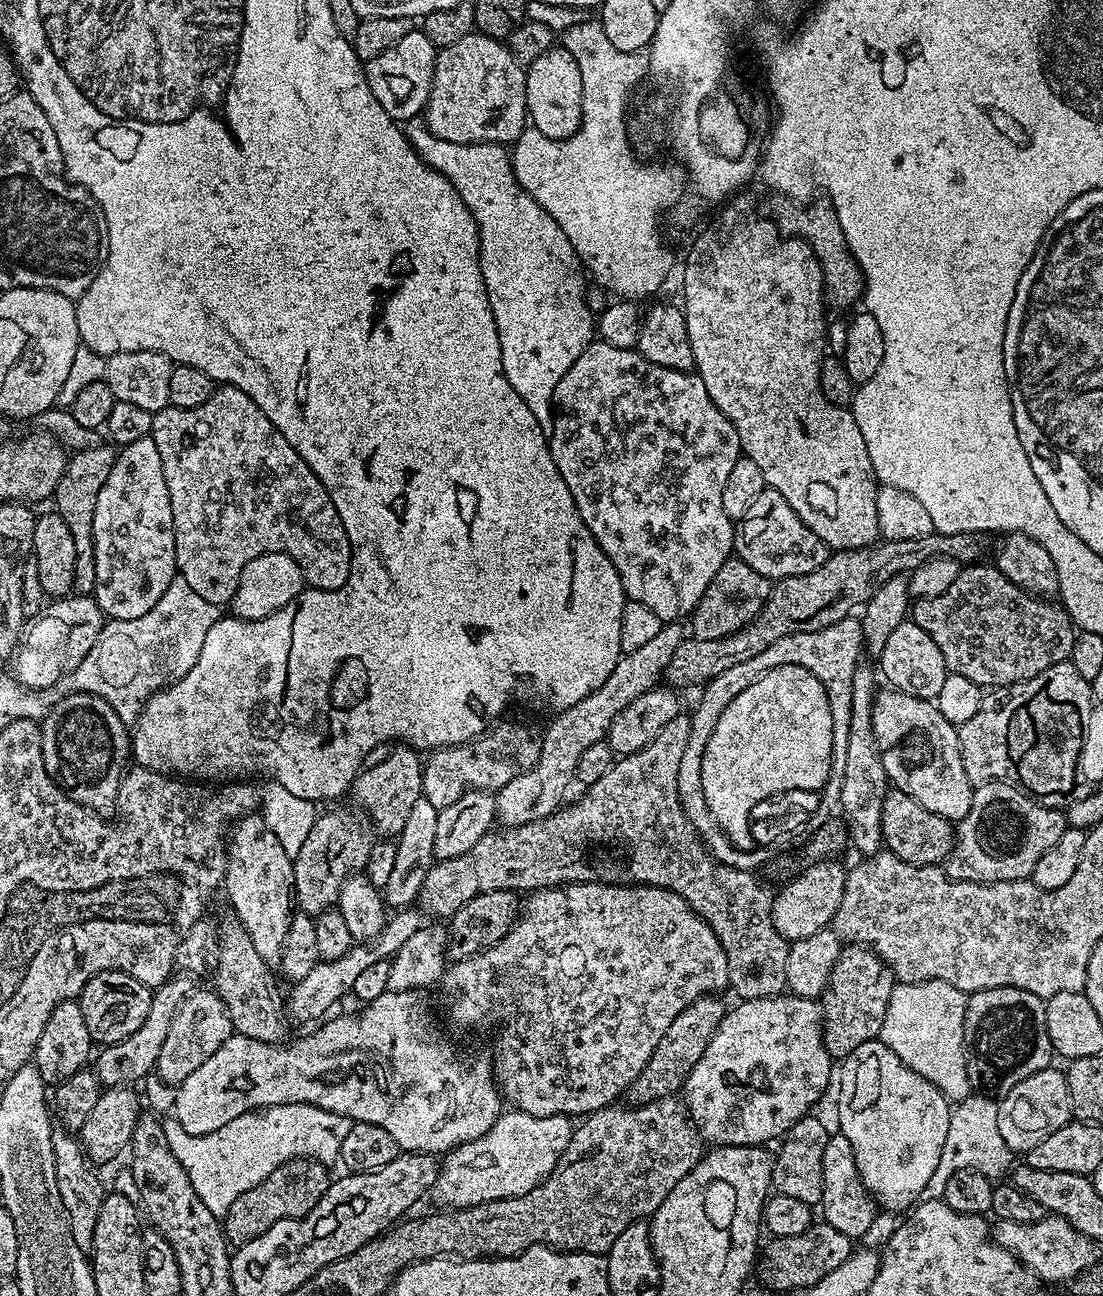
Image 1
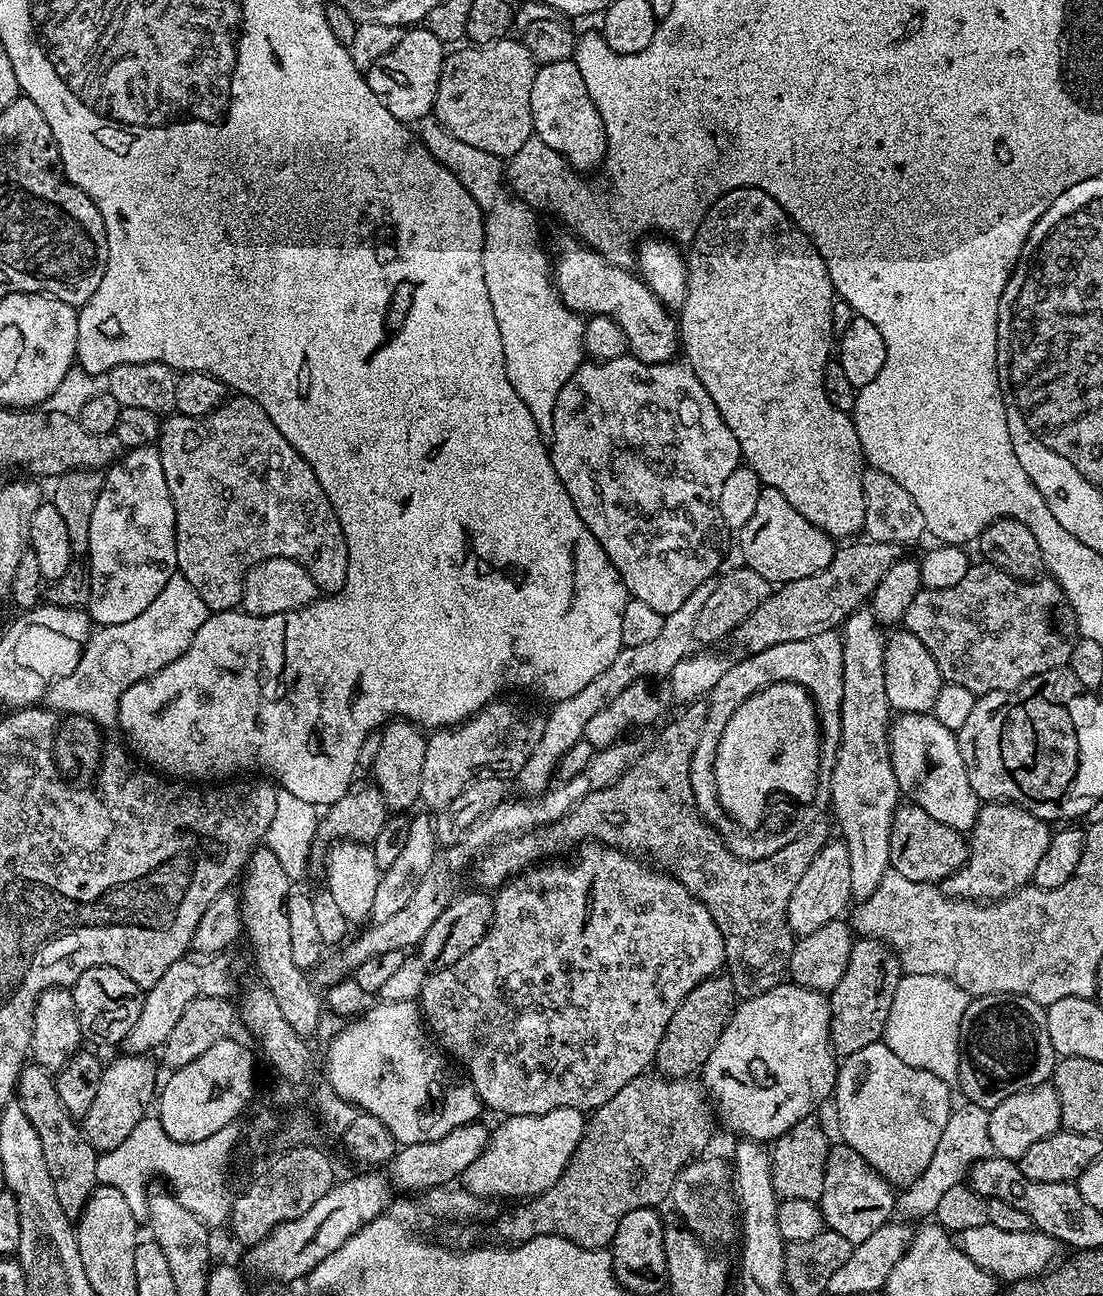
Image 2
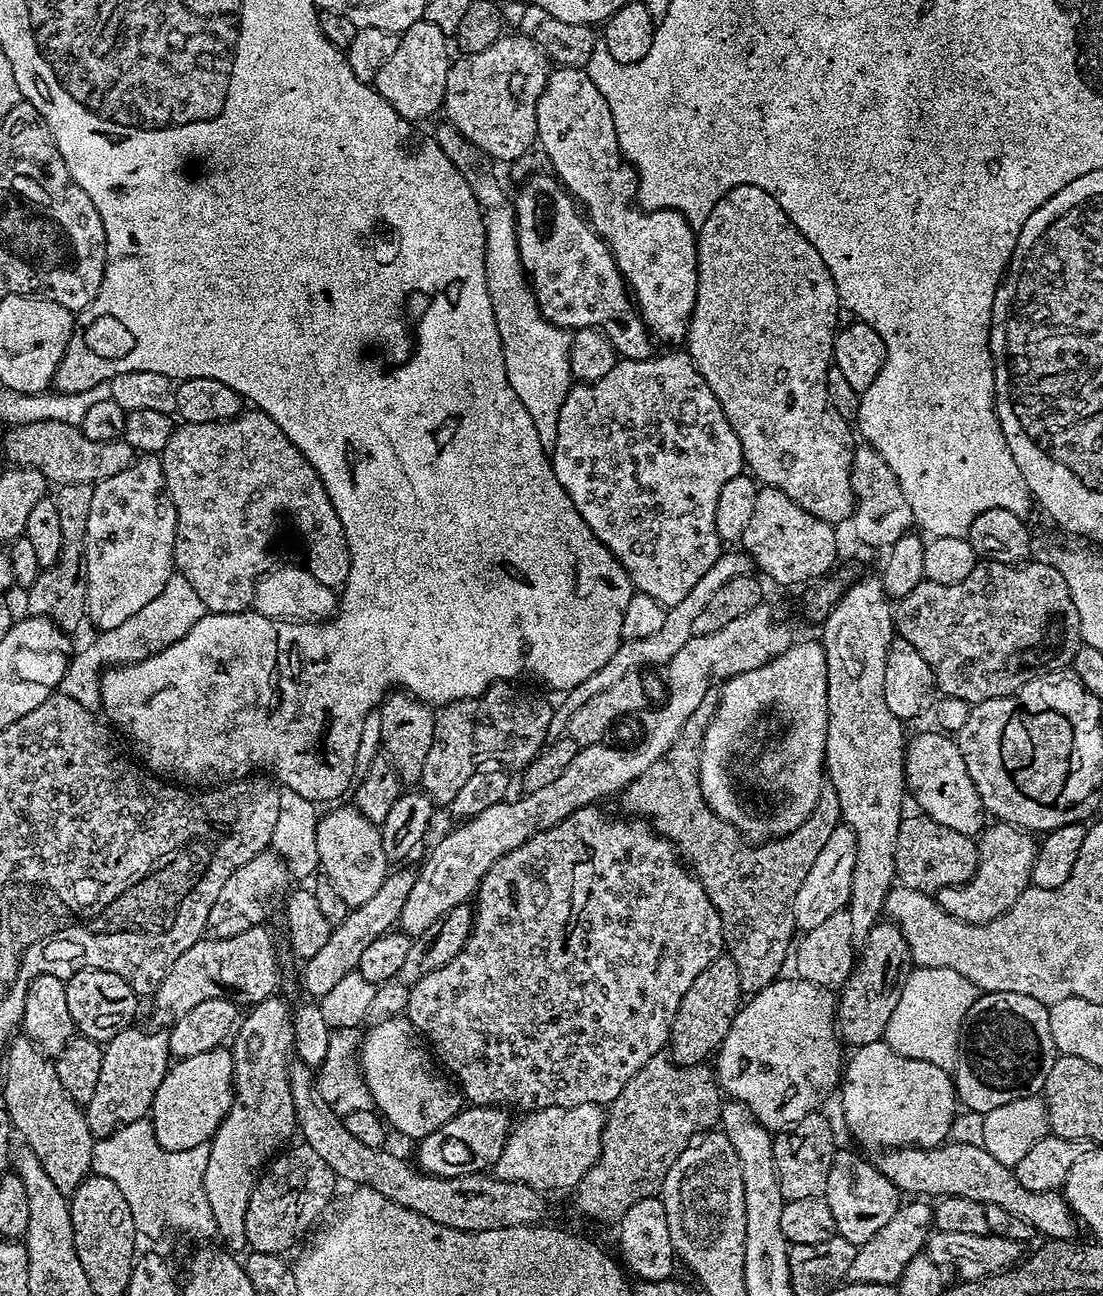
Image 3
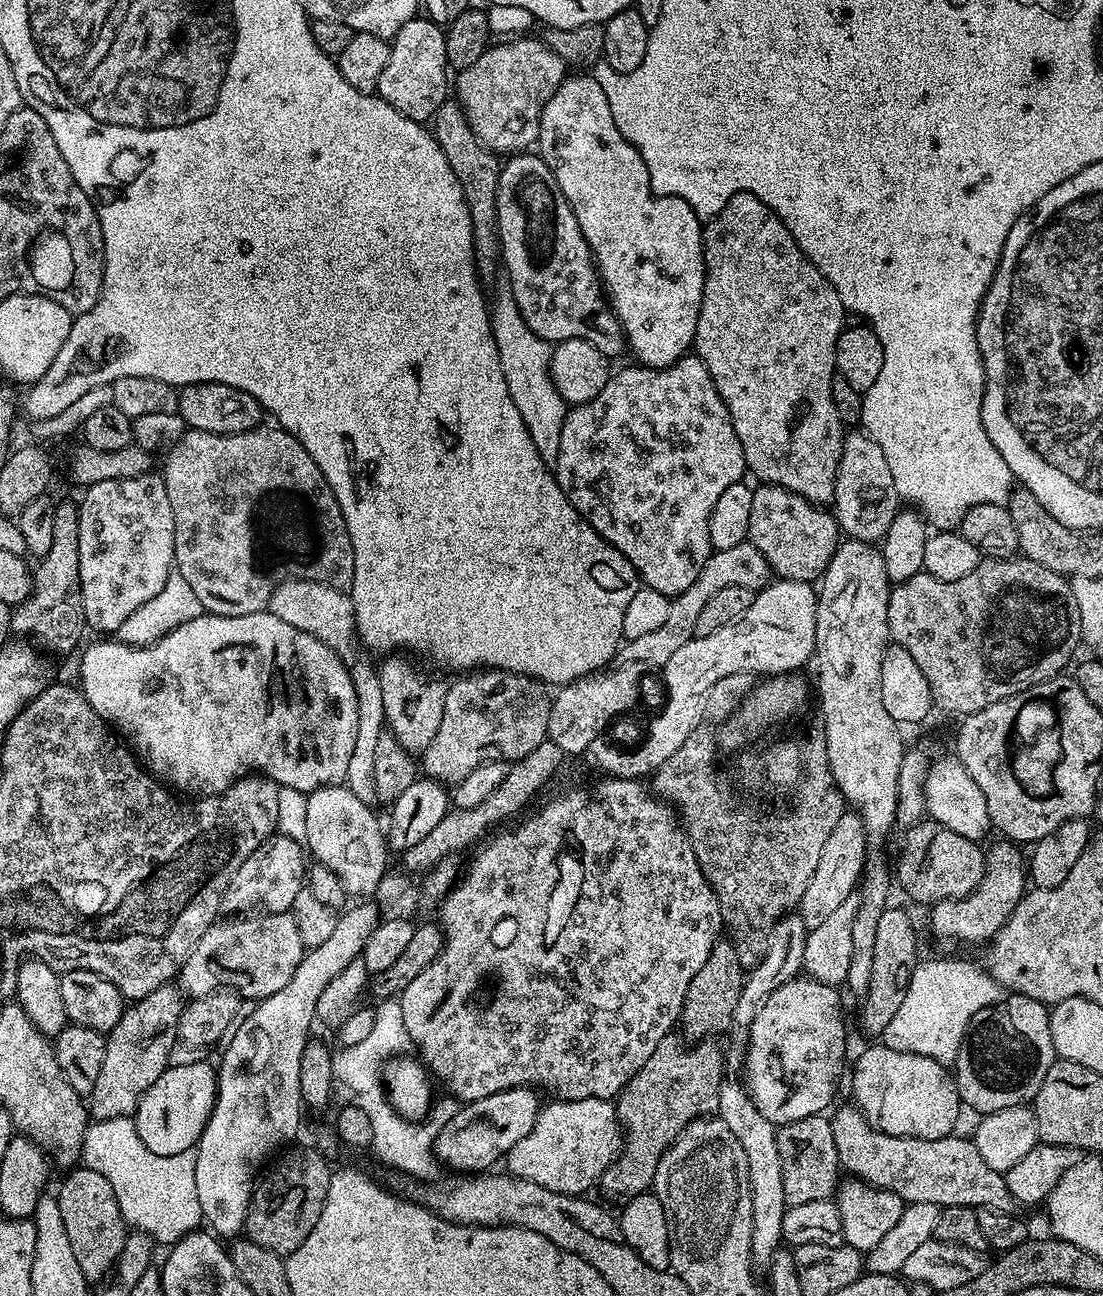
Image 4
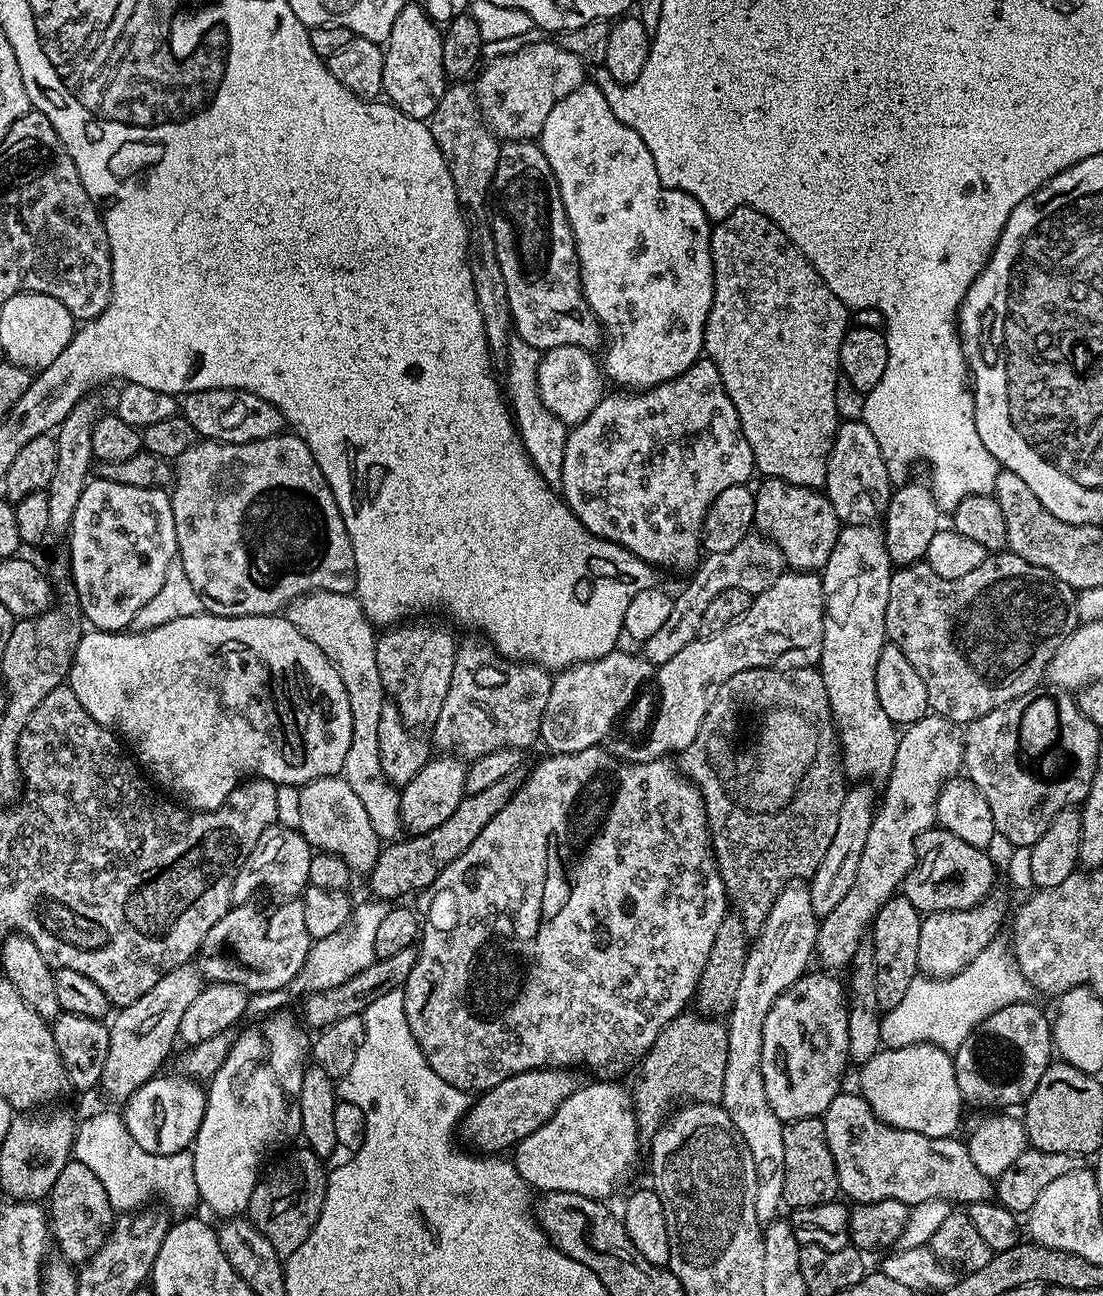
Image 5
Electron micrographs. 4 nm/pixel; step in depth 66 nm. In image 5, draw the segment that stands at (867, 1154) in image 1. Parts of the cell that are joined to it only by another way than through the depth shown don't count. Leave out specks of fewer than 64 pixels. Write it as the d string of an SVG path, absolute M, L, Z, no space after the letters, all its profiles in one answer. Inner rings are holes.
M911 1044L901 1048L884 1048L876 1052L859 1069L859 1095L874 1110L874 1114L882 1122L902 1130L914 1130L914 1134L927 1136L952 1136L960 1124L960 1108L962 1101L956 1077L956 1062L953 1053L942 1050L933 1044Z

